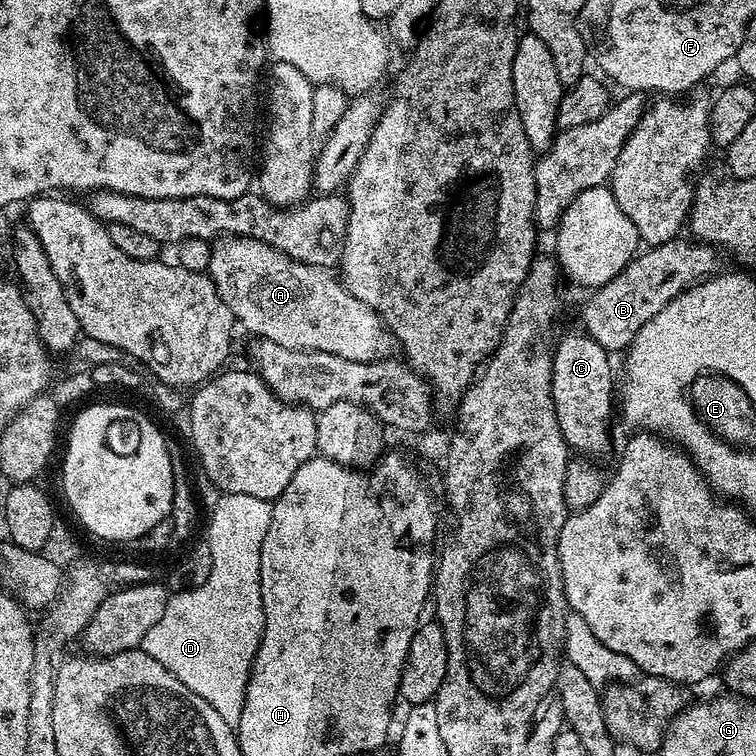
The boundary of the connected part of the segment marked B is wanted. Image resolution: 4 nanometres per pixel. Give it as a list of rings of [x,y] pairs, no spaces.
[[[684,239],[645,247],[620,273],[597,287],[585,302],[584,313],[580,316],[583,331],[609,354],[623,353],[638,330],[642,330],[642,326],[646,326],[646,322],[650,322],[650,318],[654,318],[654,314],[673,298],[721,271],[720,260],[716,257],[718,252],[713,245]]]

